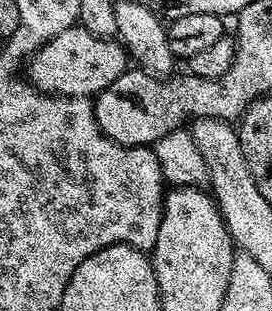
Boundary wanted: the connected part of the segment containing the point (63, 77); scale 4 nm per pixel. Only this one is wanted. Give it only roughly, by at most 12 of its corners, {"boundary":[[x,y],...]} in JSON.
{"boundary":[[81,25],[30,56],[46,95],[97,97],[128,70],[121,42]]}

